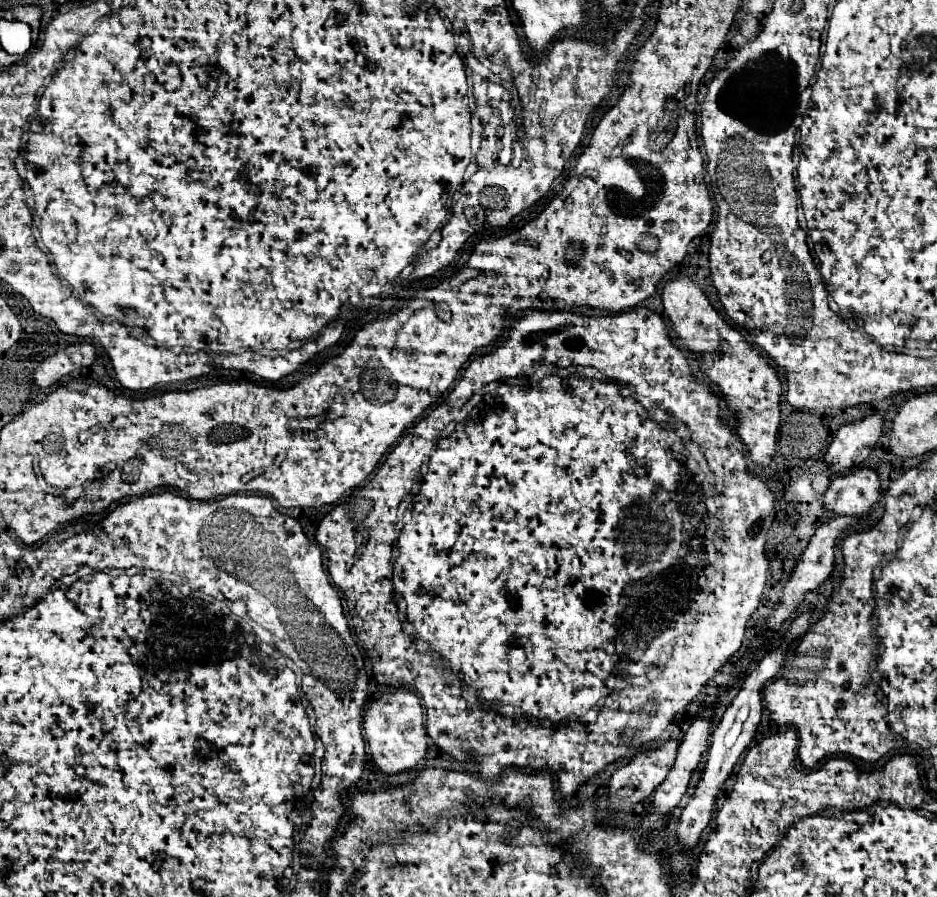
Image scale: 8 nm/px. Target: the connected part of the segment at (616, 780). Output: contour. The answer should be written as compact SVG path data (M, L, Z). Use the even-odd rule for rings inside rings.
M668 738L664 744L660 744L658 748L654 750L648 750L648 752L638 752L630 764L626 764L626 768L620 768L612 774L612 780L610 780L610 806L618 812L630 812L638 802L642 802L644 798L648 798L654 788L658 784L662 784L662 780L666 778L666 774L670 772L674 760L676 760L676 752L678 752L678 746L680 746L680 740L676 738Z

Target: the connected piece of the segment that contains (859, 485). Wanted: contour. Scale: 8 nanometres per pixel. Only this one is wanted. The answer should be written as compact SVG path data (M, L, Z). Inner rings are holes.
M858 468L850 476L832 480L824 494L824 508L834 516L864 516L880 500L880 480L874 470Z

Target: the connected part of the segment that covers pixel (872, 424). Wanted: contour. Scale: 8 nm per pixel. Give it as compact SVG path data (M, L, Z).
M870 414L860 422L844 424L836 432L824 456L824 462L830 464L834 474L842 474L844 470L858 466L870 456L872 448L882 436L882 428L884 428L884 418L880 414Z

